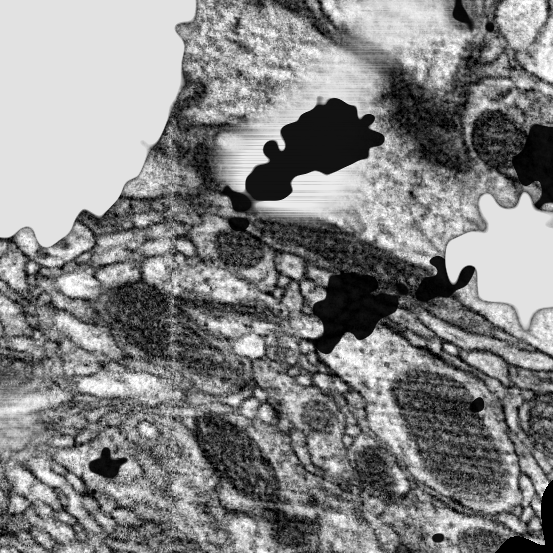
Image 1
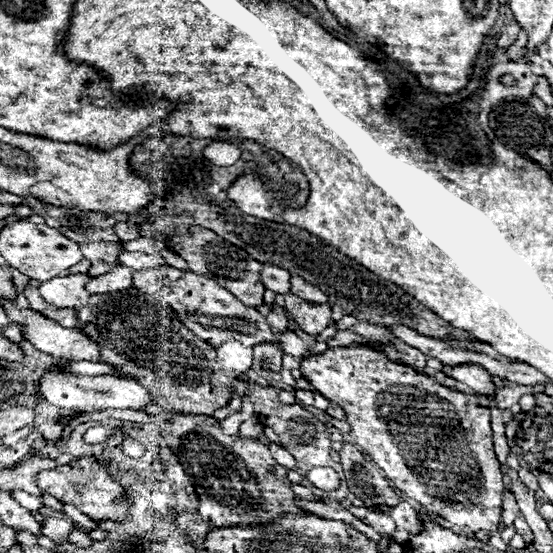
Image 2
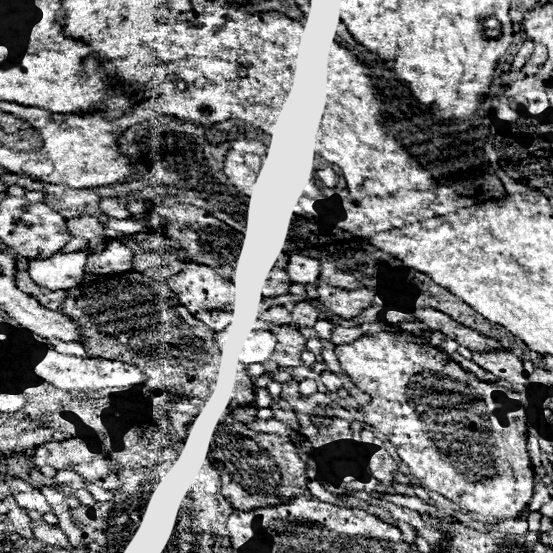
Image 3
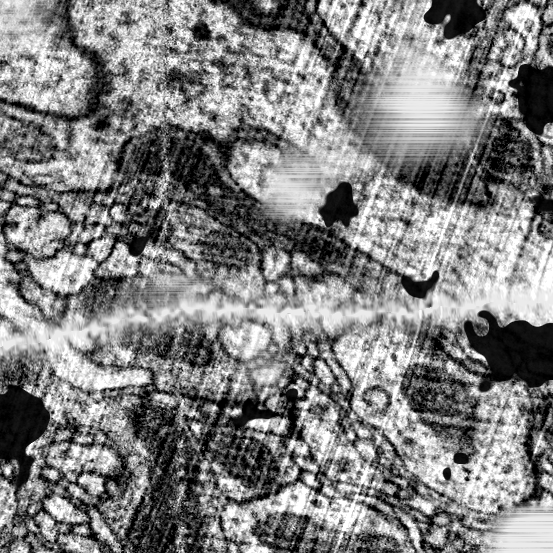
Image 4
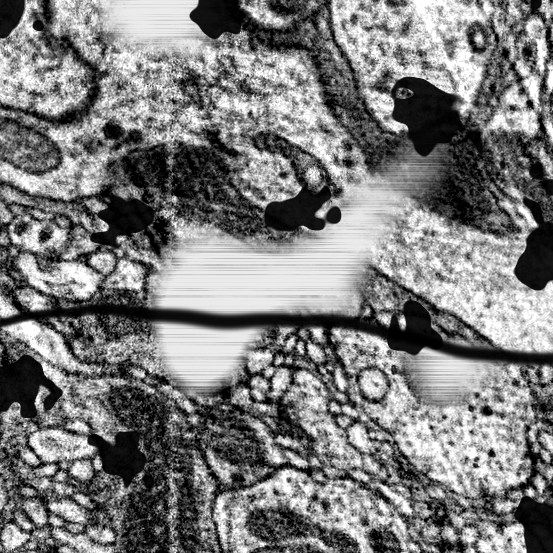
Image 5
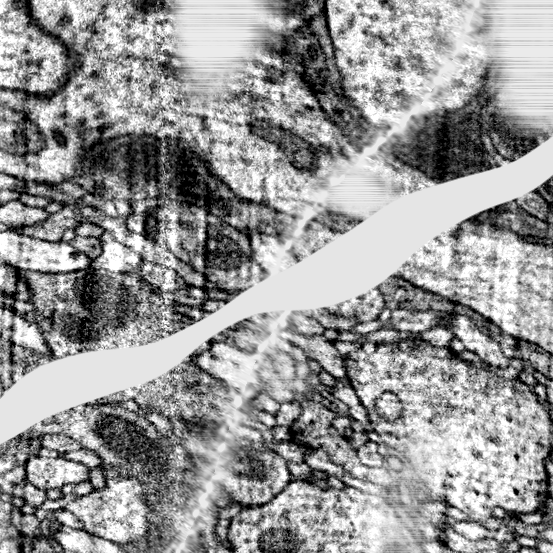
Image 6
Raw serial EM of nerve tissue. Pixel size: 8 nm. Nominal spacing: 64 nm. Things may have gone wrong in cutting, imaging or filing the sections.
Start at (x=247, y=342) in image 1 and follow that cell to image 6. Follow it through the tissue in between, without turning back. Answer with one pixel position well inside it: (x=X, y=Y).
(x=231, y=364)

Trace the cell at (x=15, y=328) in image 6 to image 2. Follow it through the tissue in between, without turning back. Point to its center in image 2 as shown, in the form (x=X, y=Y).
(x=84, y=395)

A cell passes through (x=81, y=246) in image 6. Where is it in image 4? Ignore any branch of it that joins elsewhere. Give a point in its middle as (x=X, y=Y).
(x=100, y=249)

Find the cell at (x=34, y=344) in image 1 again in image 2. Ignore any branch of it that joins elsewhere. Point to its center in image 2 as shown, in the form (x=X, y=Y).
(x=6, y=349)

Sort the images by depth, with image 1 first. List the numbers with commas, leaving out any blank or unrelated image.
1, 2, 3, 4, 5, 6

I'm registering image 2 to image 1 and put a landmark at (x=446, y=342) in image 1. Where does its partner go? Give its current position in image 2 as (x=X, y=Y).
(x=430, y=359)

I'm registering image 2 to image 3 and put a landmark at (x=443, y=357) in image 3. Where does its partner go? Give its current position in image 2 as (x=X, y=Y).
(x=409, y=369)

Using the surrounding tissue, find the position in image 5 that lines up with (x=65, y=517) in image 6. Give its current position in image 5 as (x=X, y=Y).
(x=67, y=493)

